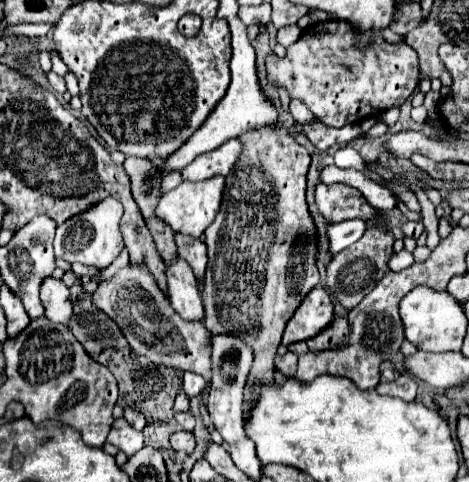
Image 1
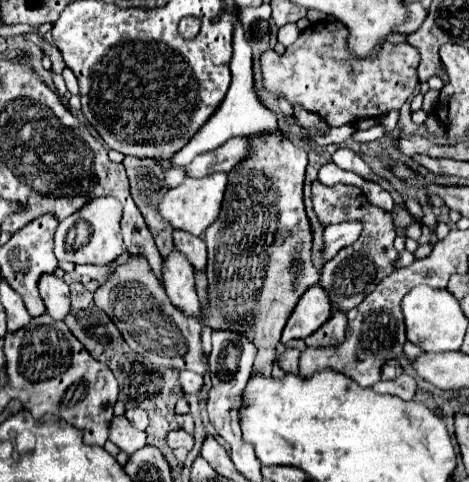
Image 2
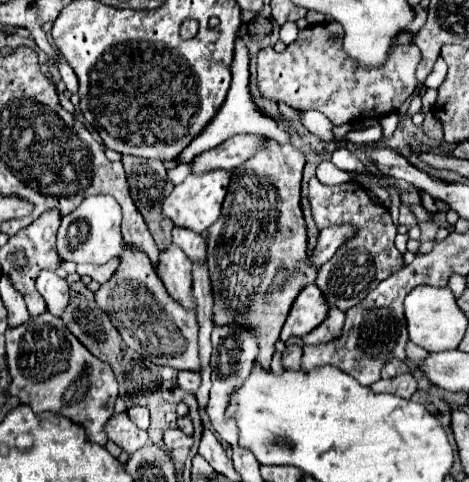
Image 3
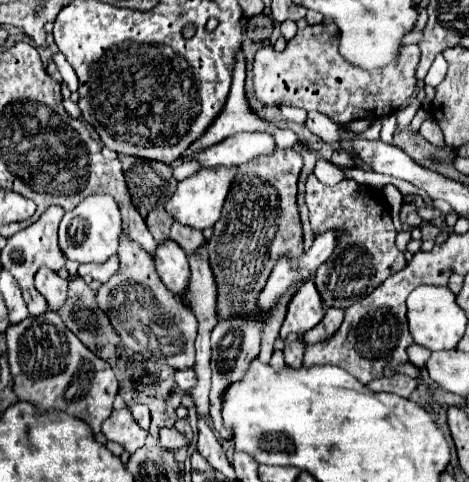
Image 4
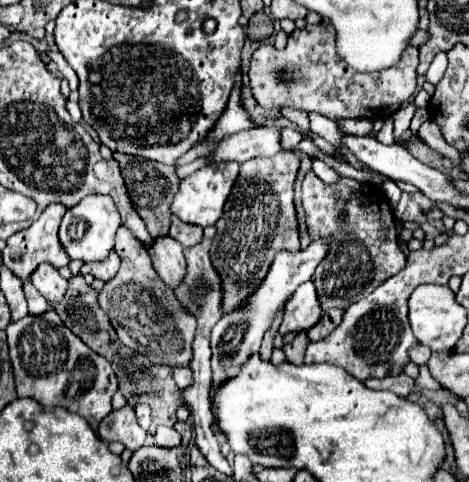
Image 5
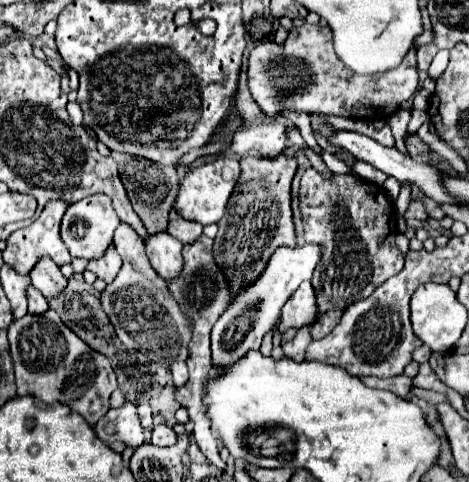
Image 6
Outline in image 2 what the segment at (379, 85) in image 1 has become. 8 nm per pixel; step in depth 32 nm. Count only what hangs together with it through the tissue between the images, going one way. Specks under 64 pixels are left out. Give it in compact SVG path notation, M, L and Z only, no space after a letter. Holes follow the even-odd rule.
M326 20L312 24L300 32L298 40L286 48L284 56L278 56L274 50L262 54L262 74L264 86L270 92L284 94L290 104L302 104L306 110L322 116L330 126L356 124L364 118L380 118L390 110L402 108L402 104L414 94L418 86L418 68L420 54L410 44L390 44L386 42L376 58L360 58L348 50L348 30L342 22Z

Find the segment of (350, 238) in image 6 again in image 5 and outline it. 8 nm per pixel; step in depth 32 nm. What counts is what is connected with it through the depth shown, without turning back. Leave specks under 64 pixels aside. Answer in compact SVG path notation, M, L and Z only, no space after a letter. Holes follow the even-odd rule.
M308 172L304 178L302 202L310 238L318 240L328 236L332 240L328 256L314 272L314 286L324 310L348 308L404 268L406 254L396 244L394 214L382 188L350 178L340 178L330 186L314 172Z

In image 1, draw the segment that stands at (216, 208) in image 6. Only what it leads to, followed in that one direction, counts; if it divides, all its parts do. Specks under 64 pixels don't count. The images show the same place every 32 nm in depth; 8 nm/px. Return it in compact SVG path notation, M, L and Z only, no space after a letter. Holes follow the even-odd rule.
M214 176L212 180L204 180L204 182L182 182L178 188L170 190L168 194L164 194L156 206L156 216L166 222L174 232L192 236L192 238L202 238L204 228L208 228L208 224L212 224L218 208L220 208L220 200L222 200L222 190L224 190L224 178L222 176Z

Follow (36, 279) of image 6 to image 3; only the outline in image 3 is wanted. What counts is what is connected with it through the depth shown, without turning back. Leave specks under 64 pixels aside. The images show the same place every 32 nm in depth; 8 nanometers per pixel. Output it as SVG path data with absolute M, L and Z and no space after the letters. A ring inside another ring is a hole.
M40 272L38 280L36 280L36 288L42 294L48 312L52 312L54 316L62 316L66 306L68 306L68 284L64 278L56 276L54 272Z

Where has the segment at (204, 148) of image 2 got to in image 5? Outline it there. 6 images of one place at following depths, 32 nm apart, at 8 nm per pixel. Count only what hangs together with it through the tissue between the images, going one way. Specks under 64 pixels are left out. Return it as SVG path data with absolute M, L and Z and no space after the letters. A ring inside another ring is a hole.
M242 70L236 72L234 88L232 88L232 94L230 94L230 100L228 100L228 106L226 106L224 114L214 124L214 128L208 132L204 142L220 142L222 138L232 136L240 130L250 130L250 128L258 126L242 106L242 90L240 88L242 88ZM282 128L280 130L280 146L282 148L288 148L288 150L302 150L304 140L302 140L302 136L296 130Z

